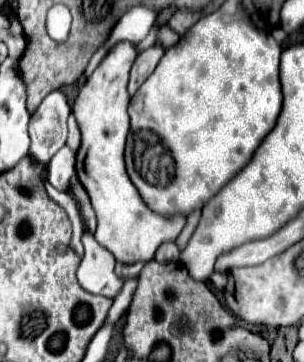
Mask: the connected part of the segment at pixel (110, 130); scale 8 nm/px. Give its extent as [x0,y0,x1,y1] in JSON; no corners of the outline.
[73,42,185,264]

